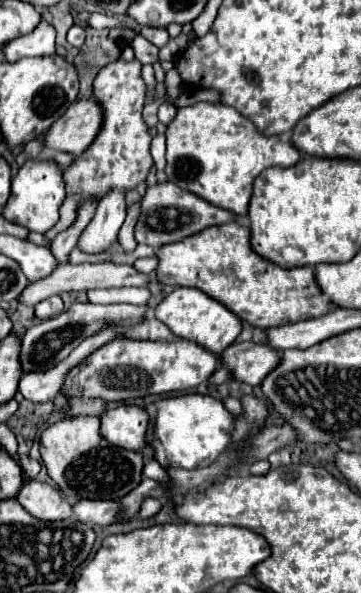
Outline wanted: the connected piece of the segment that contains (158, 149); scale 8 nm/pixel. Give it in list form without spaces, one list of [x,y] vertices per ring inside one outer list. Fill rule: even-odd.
[[[158,132],[158,134],[152,138],[150,150],[152,150],[152,158],[154,158],[154,162],[156,162],[156,170],[158,170],[158,172],[162,172],[162,170],[164,170],[164,166],[166,166],[166,158],[164,158],[164,154],[166,154],[164,134],[160,134],[160,132]]]

